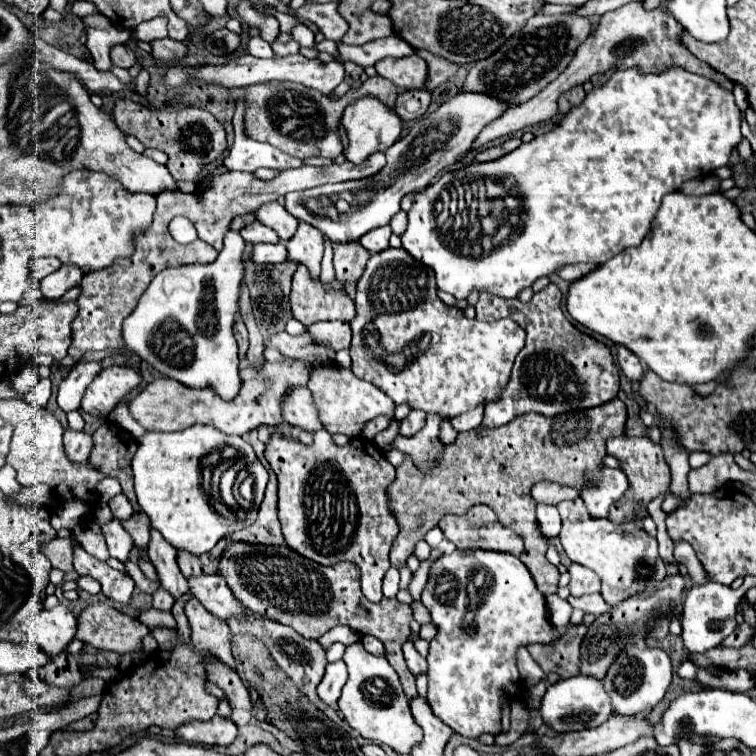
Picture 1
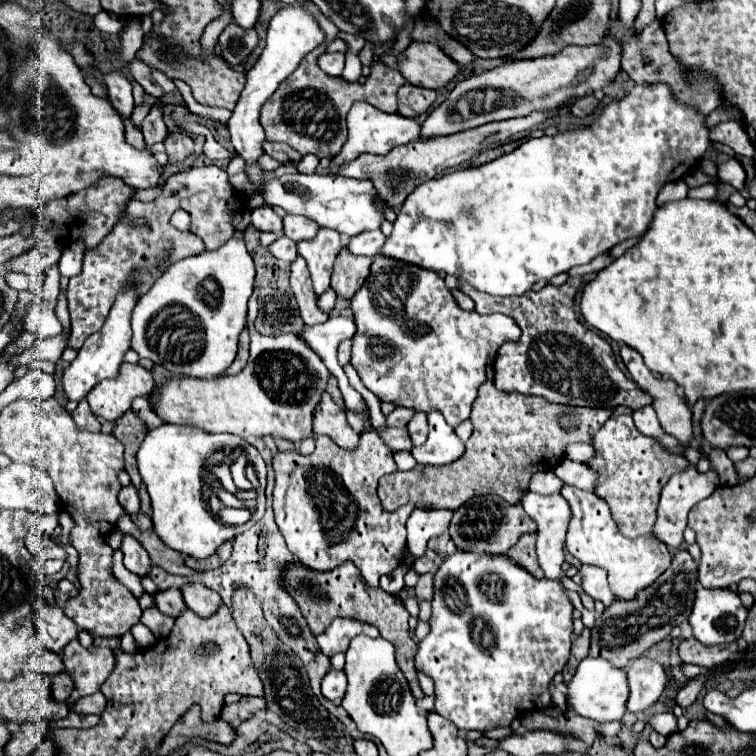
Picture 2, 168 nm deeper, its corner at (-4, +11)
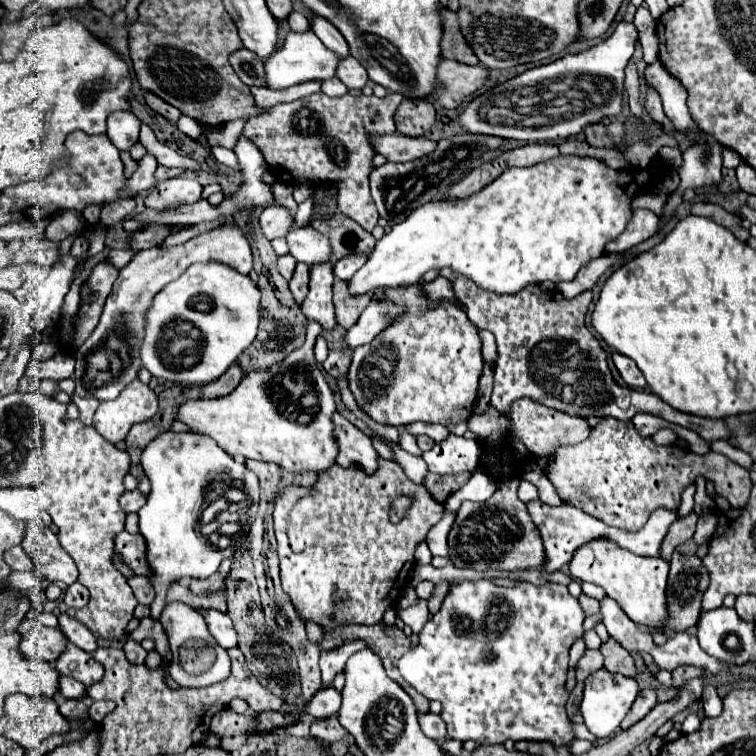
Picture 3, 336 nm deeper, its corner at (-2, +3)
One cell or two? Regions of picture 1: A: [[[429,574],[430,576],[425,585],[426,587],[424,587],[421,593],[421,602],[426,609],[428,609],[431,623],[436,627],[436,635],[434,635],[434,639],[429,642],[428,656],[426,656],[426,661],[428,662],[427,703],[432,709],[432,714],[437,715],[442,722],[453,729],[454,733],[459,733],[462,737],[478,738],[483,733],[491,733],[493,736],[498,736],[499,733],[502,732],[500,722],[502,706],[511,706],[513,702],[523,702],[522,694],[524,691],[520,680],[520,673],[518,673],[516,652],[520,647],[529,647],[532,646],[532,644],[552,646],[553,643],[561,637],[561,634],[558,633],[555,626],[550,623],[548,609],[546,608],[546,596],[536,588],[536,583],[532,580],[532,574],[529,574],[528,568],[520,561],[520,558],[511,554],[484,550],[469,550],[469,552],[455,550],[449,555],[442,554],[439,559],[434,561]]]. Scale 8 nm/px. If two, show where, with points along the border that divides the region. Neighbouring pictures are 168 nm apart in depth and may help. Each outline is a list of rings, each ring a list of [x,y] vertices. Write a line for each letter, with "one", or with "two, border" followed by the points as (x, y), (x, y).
A: one

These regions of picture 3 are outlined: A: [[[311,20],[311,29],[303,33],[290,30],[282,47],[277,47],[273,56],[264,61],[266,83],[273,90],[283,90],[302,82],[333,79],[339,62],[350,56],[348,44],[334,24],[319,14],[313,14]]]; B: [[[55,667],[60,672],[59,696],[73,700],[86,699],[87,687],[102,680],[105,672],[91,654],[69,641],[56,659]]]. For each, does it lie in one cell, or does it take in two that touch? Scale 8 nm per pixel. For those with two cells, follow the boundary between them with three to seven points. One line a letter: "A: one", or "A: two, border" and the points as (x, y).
A: two, border (311, 29), (329, 49), (342, 58)
B: two, border (60, 675), (69, 675), (86, 687)

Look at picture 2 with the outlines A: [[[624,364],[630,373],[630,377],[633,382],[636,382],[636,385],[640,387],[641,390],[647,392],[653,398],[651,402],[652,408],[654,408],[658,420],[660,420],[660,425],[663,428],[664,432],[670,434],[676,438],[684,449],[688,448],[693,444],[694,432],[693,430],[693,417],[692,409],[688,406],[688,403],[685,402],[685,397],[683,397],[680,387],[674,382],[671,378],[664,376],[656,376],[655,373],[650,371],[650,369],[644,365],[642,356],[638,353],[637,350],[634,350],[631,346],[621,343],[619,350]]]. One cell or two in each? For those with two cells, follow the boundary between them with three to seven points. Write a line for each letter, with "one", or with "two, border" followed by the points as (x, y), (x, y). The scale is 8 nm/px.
A: one

